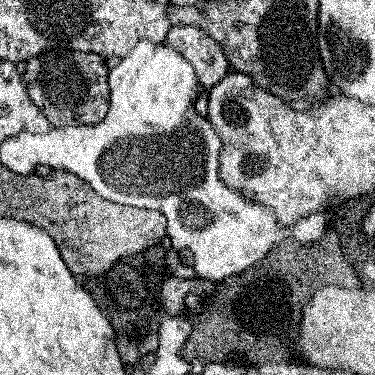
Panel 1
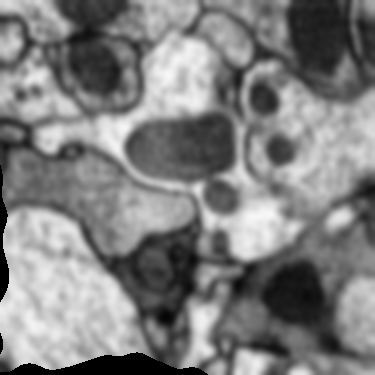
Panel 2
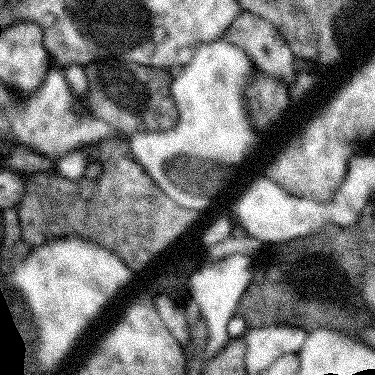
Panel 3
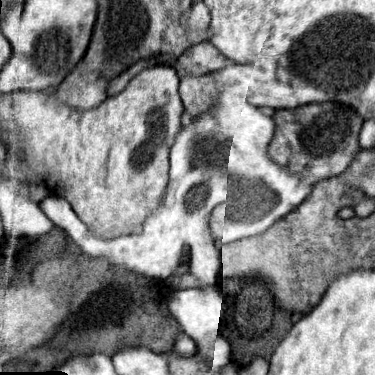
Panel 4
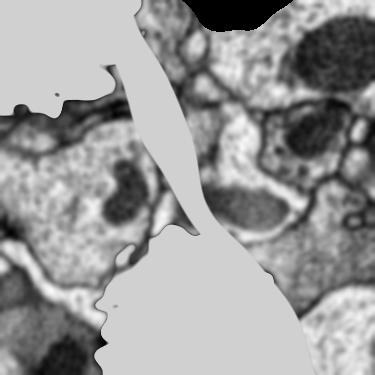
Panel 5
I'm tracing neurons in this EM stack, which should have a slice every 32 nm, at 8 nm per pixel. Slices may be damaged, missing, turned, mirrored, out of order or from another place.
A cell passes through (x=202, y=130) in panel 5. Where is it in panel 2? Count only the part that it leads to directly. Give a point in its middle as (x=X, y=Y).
(x=228, y=77)

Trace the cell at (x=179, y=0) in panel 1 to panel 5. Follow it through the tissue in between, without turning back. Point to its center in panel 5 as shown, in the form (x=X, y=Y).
(x=193, y=48)

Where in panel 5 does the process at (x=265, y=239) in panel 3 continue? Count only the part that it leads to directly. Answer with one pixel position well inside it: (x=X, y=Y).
(x=235, y=202)

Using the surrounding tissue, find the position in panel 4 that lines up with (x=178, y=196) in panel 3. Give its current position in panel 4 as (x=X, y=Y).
(x=262, y=224)

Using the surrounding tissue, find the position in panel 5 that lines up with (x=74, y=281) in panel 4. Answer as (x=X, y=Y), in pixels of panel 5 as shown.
(x=37, y=331)

